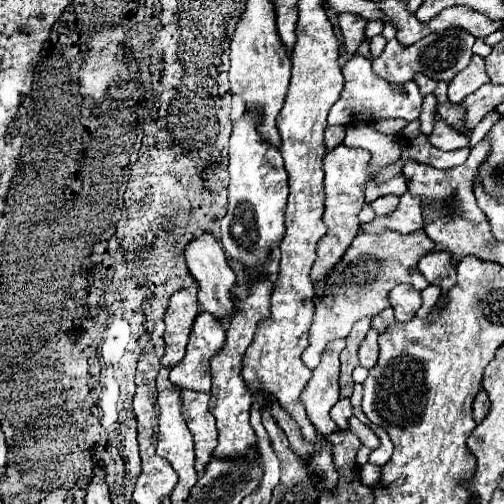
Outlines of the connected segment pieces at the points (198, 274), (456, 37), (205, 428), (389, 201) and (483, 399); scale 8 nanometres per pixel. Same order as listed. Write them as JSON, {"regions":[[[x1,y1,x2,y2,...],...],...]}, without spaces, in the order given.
{"regions":[[[203,234,203,236,195,238,191,244,187,244,185,258,187,258,187,268,189,268,191,276,199,284,199,306,201,306,201,310,213,314,219,322,233,318,235,312,237,312,235,302,233,302,235,272,229,268,221,244,211,234]],[[449,28,447,32,425,36,423,40,415,42,411,48,403,48,397,40,389,40,383,54,377,58,371,58,373,72,385,78,387,82,399,82,399,84,413,80,415,74,425,74,433,80,449,82,459,70,463,70,469,64,473,56,472,47,475,41,476,38,473,35,457,28]],[[183,390,183,418,193,432,195,438,195,470,203,474,205,466,213,458,213,450,217,448,217,428,215,428,215,416,209,412,209,394]],[[393,194,385,196,379,196,377,200,369,202,367,206,371,206,375,210,377,216,387,216,387,214,393,212,399,204,399,198]],[[481,390,481,392,475,396,475,402,473,402,473,420,475,420,475,422,483,420,483,416,487,414,487,408,489,408,489,398,487,398,487,392]]]}

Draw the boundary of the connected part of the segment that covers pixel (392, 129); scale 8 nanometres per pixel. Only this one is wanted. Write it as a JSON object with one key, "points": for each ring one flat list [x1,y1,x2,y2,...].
{"points":[[387,118,387,120,377,120,373,122,375,130,377,132,383,132,385,135,397,136,401,132,401,128,405,126,407,122,405,120,399,120,399,118]]}

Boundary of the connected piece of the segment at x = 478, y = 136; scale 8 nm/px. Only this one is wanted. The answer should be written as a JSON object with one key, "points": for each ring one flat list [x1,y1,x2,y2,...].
{"points":[[495,111,489,112,481,122,473,129,472,133,470,134,470,142,469,146,472,148,477,143,479,143,487,134,487,132,491,129,493,124,499,120,500,114]]}

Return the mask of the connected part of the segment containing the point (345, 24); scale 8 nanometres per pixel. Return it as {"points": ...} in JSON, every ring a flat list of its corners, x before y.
{"points":[[345,12,338,15,339,26,341,26,341,34,343,34,343,44,345,50,349,54,355,54,357,48,364,41,364,28,368,20]]}

